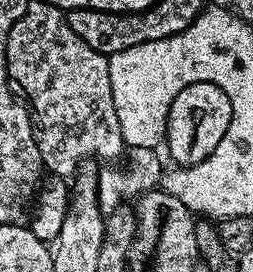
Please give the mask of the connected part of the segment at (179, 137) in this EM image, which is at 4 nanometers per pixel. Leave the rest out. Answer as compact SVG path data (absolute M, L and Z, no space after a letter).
M201 82L185 86L172 100L172 108L166 117L164 142L170 145L170 154L174 157L175 167L198 165L206 160L213 149L221 145L224 132L230 130L232 120L232 100L216 84Z

